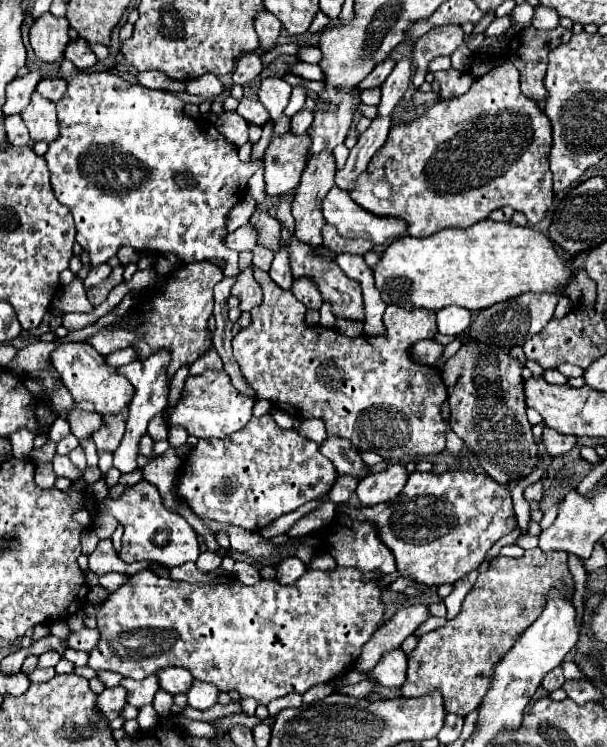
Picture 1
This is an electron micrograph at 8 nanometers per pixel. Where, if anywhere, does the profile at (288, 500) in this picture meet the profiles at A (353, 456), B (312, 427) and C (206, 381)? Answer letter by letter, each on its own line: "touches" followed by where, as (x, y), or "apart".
A: touches (327, 458)
B: touches (304, 435)
C: touches (227, 434)

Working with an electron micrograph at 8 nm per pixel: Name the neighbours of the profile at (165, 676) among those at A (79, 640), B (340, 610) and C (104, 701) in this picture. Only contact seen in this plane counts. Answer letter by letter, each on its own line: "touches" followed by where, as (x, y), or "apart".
A: apart
B: touches (177, 666)
C: apart

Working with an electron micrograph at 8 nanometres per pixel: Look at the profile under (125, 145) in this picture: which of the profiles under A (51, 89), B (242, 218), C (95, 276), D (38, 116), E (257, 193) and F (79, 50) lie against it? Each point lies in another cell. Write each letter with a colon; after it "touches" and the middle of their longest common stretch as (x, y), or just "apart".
A: touches (65, 90)
B: touches (231, 209)
C: touches (98, 264)
D: touches (57, 123)
E: touches (251, 176)
F: touches (77, 67)

